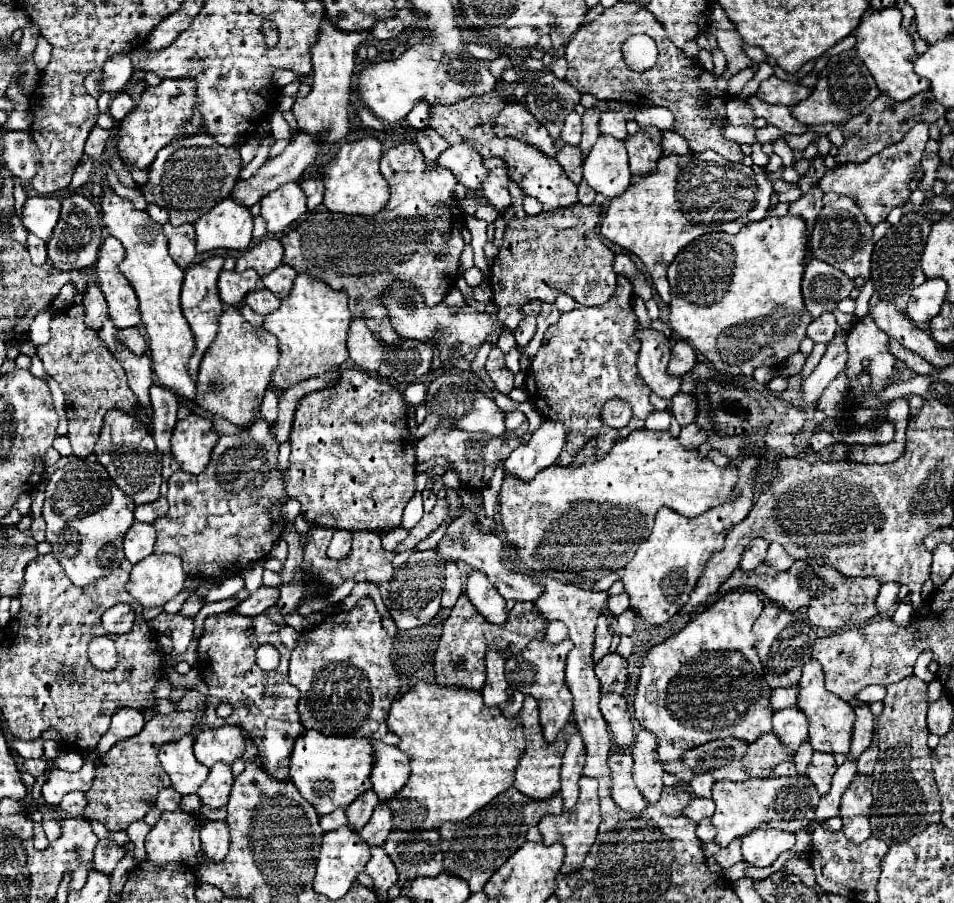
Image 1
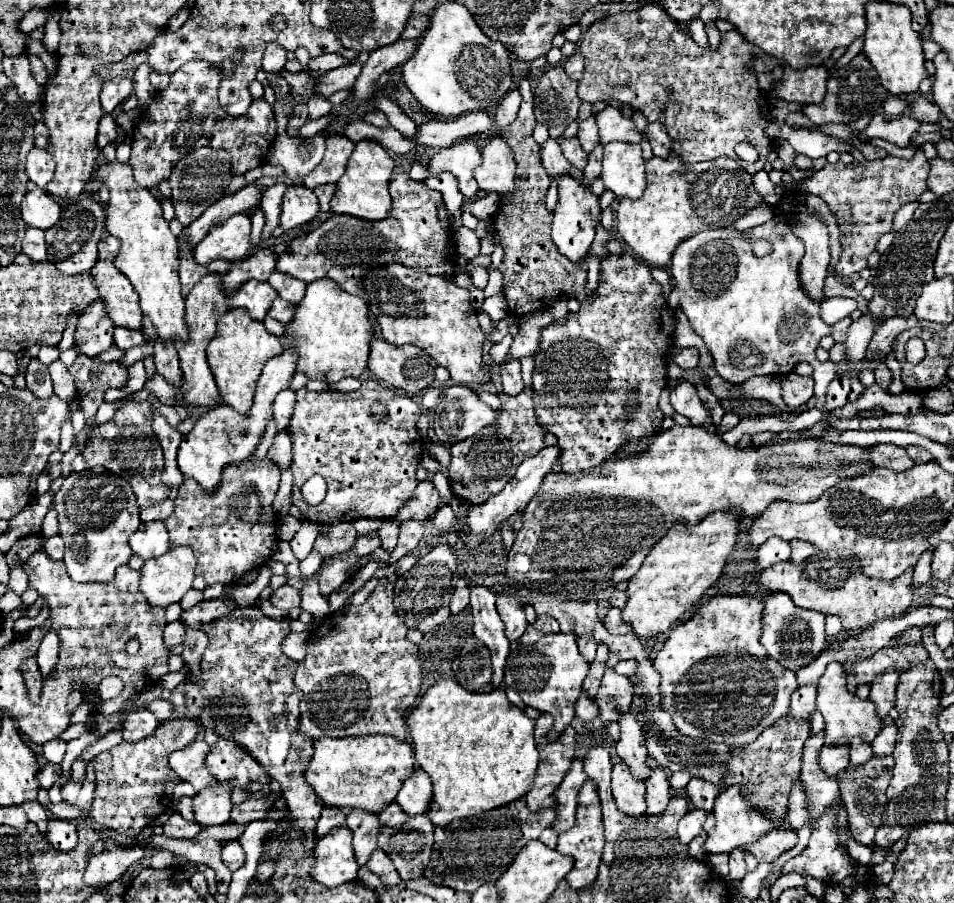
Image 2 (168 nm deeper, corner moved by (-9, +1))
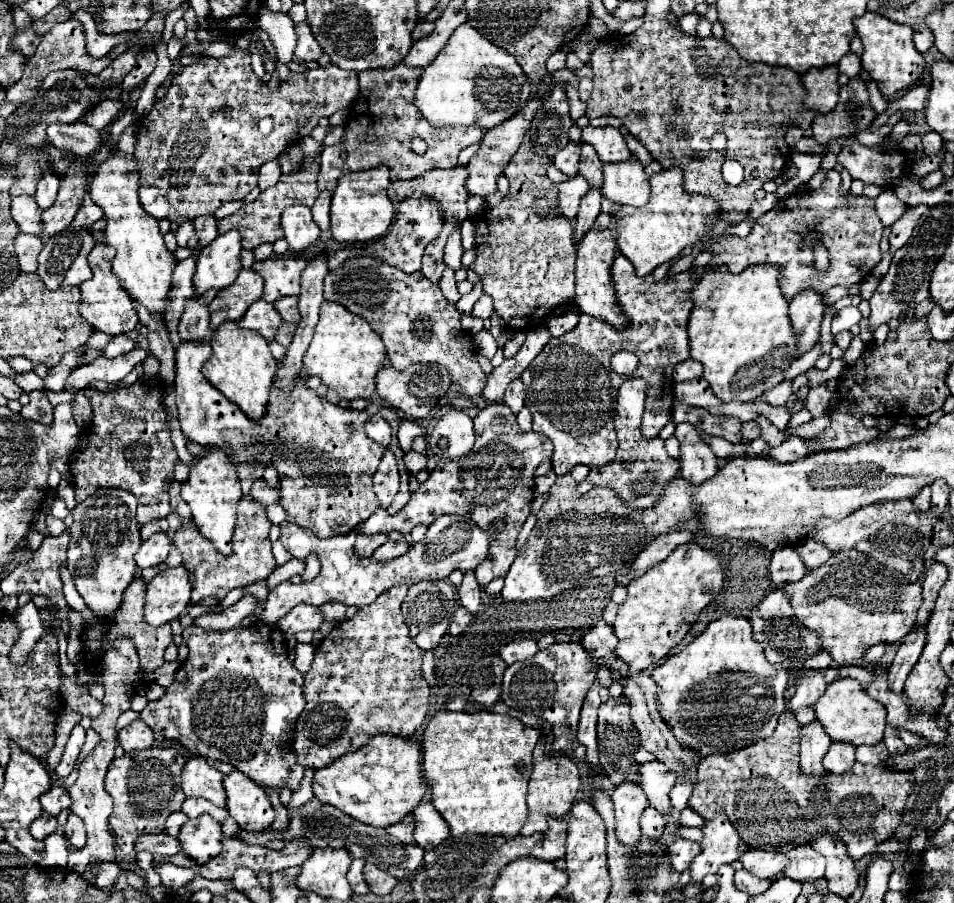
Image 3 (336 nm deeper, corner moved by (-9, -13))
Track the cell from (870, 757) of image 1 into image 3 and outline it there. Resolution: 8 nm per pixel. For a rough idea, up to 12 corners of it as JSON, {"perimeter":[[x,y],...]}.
{"perimeter":[[886,726],[884,744],[890,756],[902,754],[908,748],[896,728]]}

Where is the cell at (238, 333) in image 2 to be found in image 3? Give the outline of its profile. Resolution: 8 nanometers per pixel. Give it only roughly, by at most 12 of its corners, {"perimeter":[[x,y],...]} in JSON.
{"perimeter":[[224,322],[204,378],[248,418],[278,366],[260,334]]}

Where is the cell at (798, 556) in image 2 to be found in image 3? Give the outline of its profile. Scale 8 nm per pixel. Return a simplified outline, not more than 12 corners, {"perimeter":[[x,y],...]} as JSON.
{"perimeter":[[804,540],[796,552],[808,568],[826,564],[832,552],[820,540]]}

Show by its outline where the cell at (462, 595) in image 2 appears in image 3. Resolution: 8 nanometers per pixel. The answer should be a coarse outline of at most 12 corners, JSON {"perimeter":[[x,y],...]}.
{"perimeter":[[458,608],[448,628],[452,636],[462,634],[472,614]]}

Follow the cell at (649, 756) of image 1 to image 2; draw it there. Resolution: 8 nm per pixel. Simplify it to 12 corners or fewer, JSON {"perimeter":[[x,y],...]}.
{"perimeter":[[650,768],[646,784],[648,814],[660,814],[670,800],[666,770]]}

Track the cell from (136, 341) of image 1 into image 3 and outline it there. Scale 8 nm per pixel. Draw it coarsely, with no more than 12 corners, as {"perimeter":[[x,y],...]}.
{"perimeter":[[126,334],[112,336],[104,350],[106,358],[130,352],[134,342]]}

